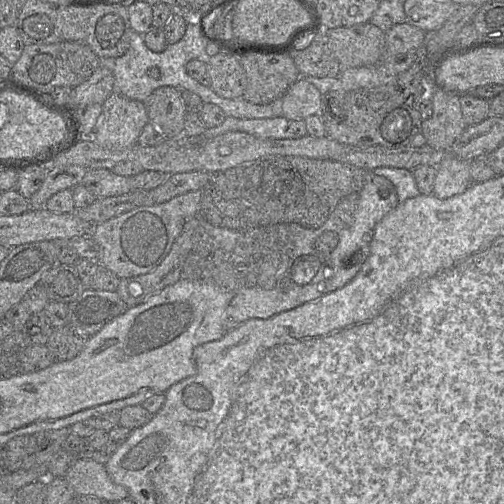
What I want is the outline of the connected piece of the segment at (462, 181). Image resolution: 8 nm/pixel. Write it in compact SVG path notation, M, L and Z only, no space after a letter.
M447 155L437 166L433 194L439 199L448 199L463 193L472 184L470 162Z

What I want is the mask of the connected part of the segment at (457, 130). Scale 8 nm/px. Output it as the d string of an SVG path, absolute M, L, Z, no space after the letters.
M432 89L432 116L422 122L426 144L438 151L449 151L467 128L461 111L460 94Z

